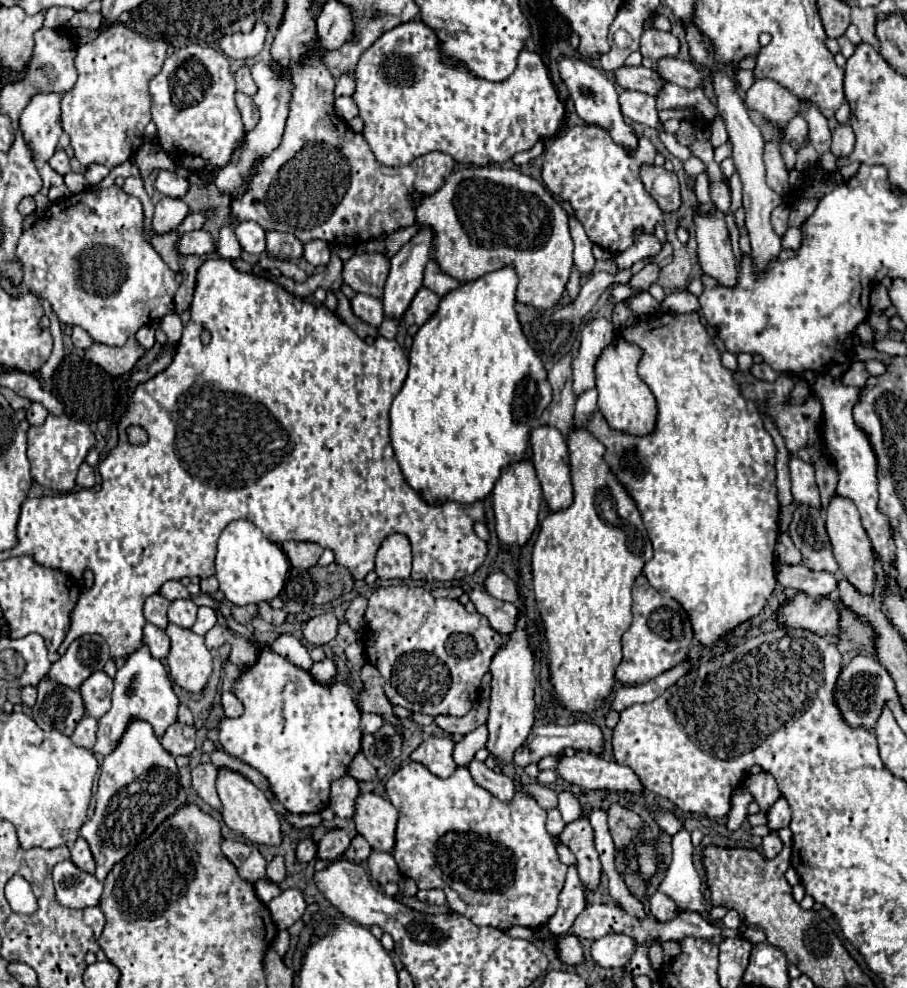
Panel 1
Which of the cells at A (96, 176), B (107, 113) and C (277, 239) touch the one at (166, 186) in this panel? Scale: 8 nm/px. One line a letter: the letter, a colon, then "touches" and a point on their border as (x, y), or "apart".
A: apart
B: apart
C: apart

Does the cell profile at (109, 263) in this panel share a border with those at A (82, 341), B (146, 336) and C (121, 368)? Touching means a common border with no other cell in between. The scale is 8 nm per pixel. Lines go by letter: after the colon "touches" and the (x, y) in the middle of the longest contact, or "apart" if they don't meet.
A: touches (85, 330)
B: touches (142, 326)
C: touches (114, 345)

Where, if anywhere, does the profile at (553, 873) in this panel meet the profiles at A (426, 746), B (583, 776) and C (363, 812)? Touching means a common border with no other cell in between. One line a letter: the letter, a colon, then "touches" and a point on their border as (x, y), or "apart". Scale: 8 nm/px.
A: touches (431, 771)
B: apart
C: touches (396, 820)

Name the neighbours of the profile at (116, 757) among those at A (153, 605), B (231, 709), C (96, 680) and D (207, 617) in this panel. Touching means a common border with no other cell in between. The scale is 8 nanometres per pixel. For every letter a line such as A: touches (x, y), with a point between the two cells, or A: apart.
A: apart
B: apart
C: apart
D: apart

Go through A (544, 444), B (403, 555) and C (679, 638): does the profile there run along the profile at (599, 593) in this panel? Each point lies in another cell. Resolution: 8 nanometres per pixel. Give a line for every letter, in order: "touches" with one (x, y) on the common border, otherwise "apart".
A: touches (570, 478)
B: apart
C: touches (627, 629)

